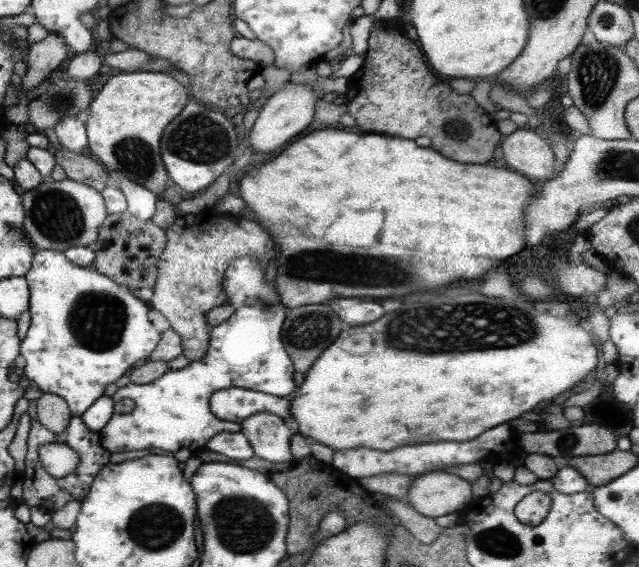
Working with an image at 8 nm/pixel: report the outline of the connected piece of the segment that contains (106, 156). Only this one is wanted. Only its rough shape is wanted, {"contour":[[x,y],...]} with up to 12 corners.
{"contour":[[163,72],[109,77],[89,104],[88,148],[156,196],[159,138],[189,102]]}

